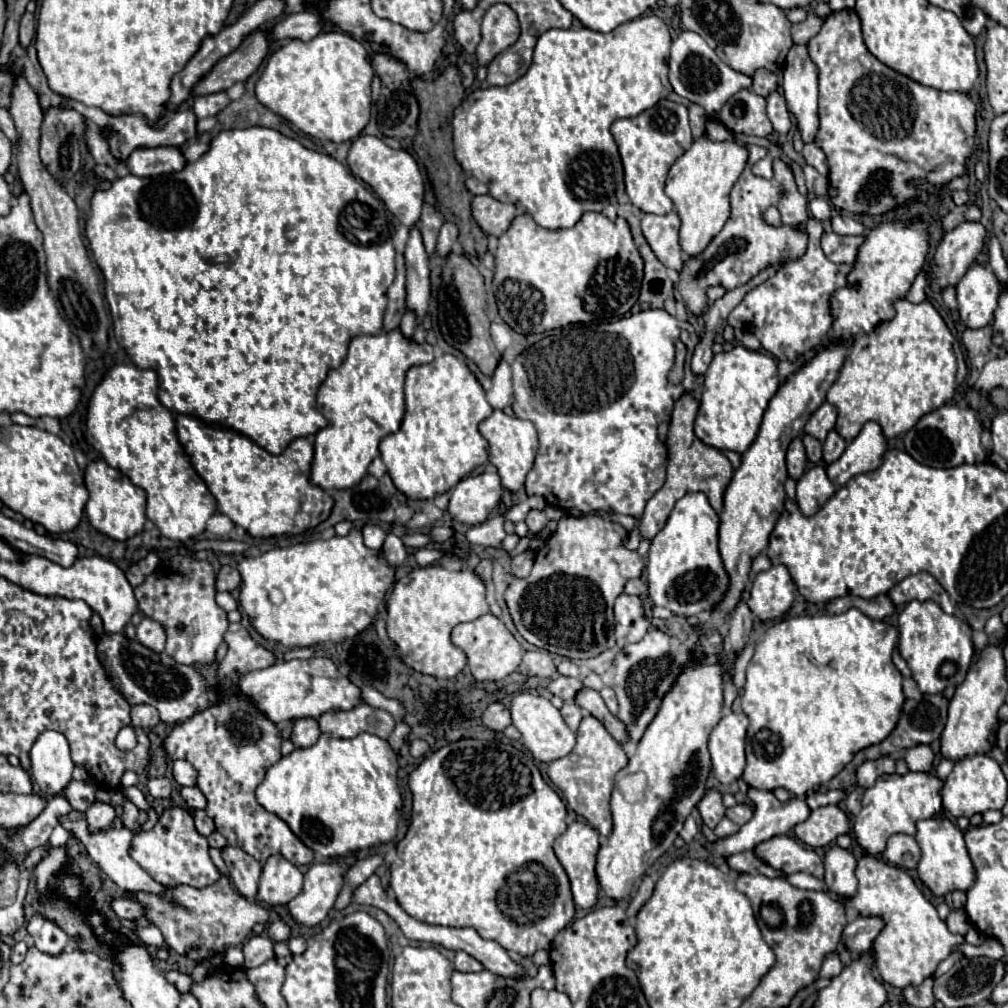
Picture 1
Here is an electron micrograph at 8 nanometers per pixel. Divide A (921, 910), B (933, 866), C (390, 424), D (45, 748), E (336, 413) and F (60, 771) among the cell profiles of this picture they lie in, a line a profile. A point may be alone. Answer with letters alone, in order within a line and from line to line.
A
B
C E
D F

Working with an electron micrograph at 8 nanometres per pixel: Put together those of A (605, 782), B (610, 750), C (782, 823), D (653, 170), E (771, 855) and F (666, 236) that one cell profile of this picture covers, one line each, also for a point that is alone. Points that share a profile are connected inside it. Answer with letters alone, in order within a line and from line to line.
A B
C
D
E
F

